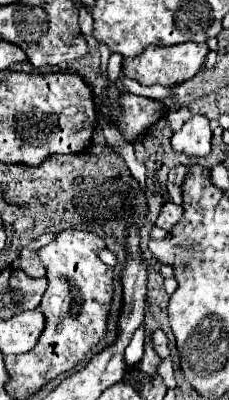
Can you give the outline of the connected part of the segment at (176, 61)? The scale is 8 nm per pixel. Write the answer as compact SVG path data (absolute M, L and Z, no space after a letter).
M179 44L173 48L145 48L145 52L133 60L123 60L123 74L127 78L137 80L143 86L153 86L153 84L161 84L161 86L177 86L189 78L193 78L207 56L209 48L207 44Z

